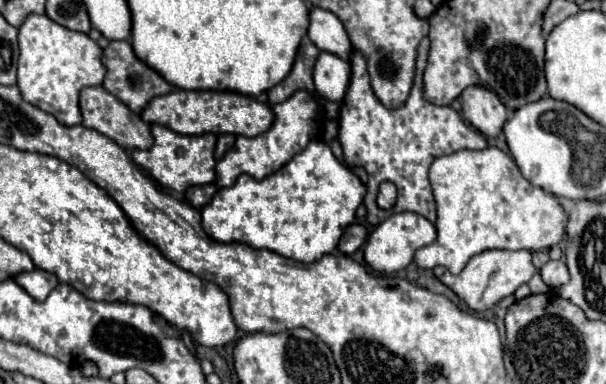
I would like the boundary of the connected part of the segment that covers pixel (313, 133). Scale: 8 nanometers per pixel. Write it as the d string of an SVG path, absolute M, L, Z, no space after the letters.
M298 90L288 100L274 104L272 112L274 112L274 122L264 136L256 136L256 138L238 136L234 148L216 164L216 186L218 188L232 186L240 174L248 174L254 180L262 180L278 172L298 152L302 152L310 140L318 138L322 132L322 126L324 126L322 110L318 102L306 90Z

